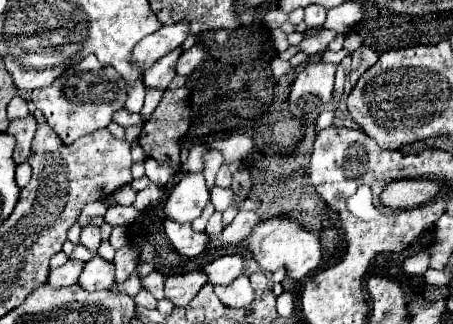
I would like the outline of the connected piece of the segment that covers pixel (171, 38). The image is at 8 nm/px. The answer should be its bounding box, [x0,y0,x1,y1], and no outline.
[132,21,190,71]

